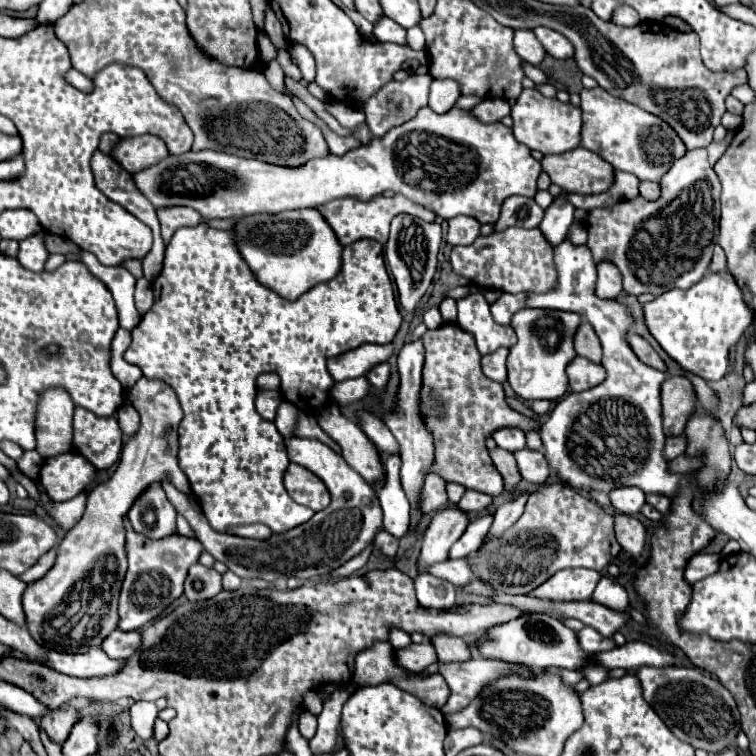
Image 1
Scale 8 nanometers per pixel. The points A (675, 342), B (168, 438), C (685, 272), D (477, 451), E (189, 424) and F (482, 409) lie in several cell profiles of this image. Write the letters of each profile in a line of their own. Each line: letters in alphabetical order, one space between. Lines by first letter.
A
B
C
D F
E

